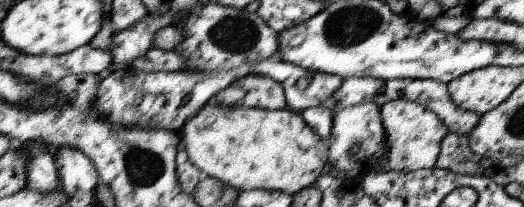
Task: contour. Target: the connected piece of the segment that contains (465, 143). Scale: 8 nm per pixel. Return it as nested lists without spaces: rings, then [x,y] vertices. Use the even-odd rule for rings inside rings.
[[[447,133],[442,138],[433,167],[467,176],[482,174],[478,157],[470,149],[468,137],[455,133]]]

